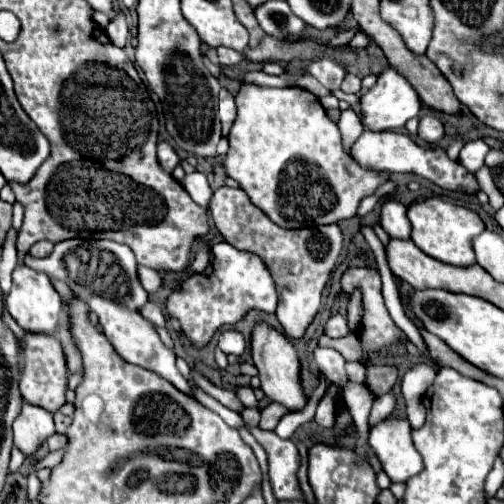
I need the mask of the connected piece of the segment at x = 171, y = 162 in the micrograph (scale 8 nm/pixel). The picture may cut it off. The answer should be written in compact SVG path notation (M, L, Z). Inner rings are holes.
M166 141L158 143L158 163L162 165L162 169L166 169L166 173L172 173L178 165L178 155Z

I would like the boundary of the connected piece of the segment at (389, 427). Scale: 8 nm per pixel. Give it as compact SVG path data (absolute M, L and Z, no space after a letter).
M386 419L370 429L370 447L378 455L392 483L406 483L424 469L420 453L412 445L412 427L406 419Z

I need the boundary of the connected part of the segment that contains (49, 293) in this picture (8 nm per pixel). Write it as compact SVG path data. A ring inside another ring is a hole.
M18 265L12 273L12 291L6 297L6 307L8 307L10 315L16 319L16 323L24 331L32 331L32 333L54 333L56 325L60 321L60 315L64 311L62 299L56 293L56 289L52 287L48 275L34 271L26 265Z

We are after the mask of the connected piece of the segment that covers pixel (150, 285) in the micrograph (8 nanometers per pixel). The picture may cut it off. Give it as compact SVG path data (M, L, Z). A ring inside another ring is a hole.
M138 267L138 277L140 277L140 283L142 283L142 287L148 291L148 293L154 293L154 291L158 291L160 287L162 287L162 279L160 279L160 275L158 275L158 271L154 271L154 269L146 269L146 267Z

